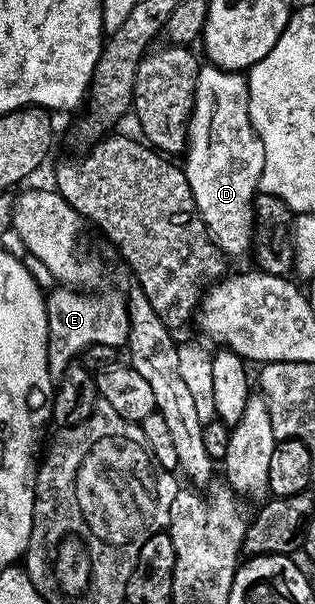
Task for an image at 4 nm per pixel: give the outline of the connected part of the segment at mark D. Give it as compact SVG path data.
M202 64L197 70L193 114L189 116L189 143L183 154L183 168L206 231L221 252L230 258L240 253L248 254L253 249L253 198L259 192L264 158L263 143L249 114L246 74L220 69L218 65Z

